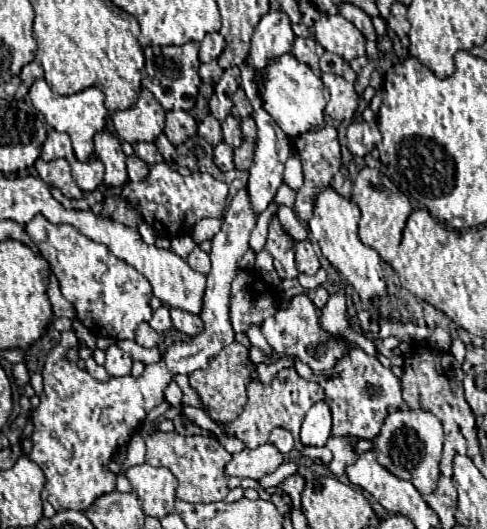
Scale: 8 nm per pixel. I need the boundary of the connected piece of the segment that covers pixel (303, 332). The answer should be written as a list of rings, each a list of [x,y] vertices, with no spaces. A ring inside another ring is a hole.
[[[304,293],[292,297],[286,309],[280,309],[276,311],[276,315],[268,317],[262,323],[262,335],[266,337],[274,353],[306,361],[310,369],[316,373],[332,373],[336,359],[340,359],[352,347],[348,341],[336,341],[334,337],[328,337],[328,333],[320,329],[316,307],[312,307],[312,301]]]

